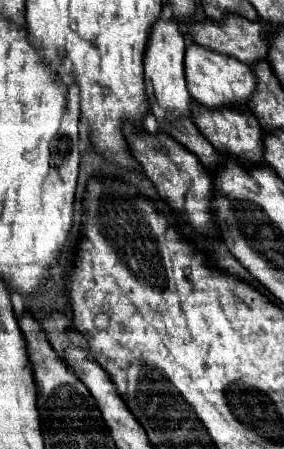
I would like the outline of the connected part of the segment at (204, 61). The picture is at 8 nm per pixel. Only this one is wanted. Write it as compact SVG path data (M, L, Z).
M191 44L185 52L185 78L193 100L205 108L247 106L257 88L257 78L251 66L239 64L237 60L231 60L231 56L219 56L217 52L207 52L207 48L199 44Z

